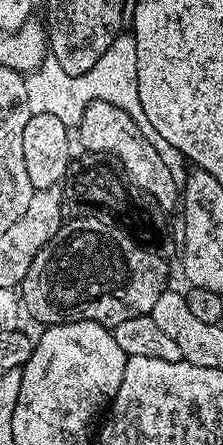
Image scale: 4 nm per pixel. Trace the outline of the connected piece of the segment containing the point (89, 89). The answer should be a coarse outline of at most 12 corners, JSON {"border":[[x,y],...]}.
{"border":[[128,32],[68,96],[56,57],[25,75],[32,114],[77,127],[91,101],[126,111],[178,188],[188,162],[145,119],[136,39]]}

